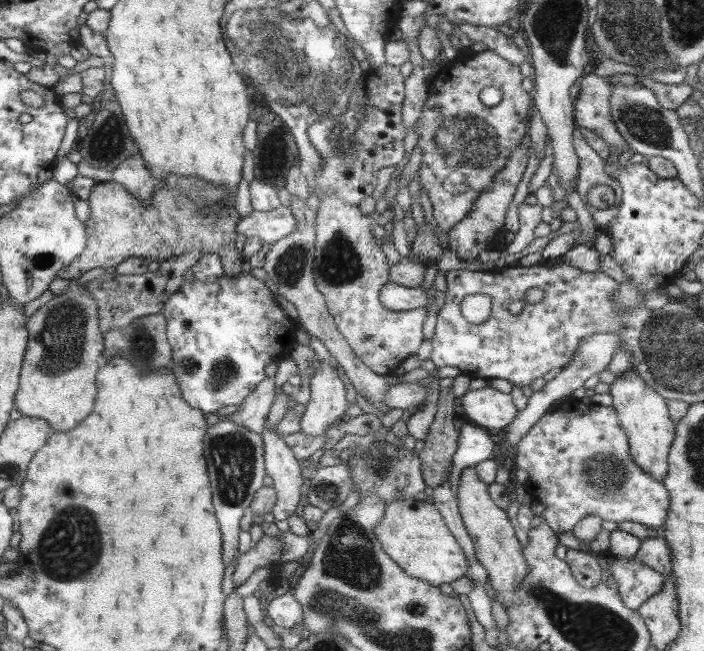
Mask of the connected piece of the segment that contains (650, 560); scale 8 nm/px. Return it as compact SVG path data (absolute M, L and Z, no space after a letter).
M661 534L655 538L645 538L640 541L633 558L645 563L645 566L652 567L653 570L665 577L671 573L672 555L669 554L668 542L661 537Z

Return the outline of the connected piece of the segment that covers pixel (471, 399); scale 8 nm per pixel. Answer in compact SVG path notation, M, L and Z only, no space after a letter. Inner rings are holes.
M489 386L467 391L461 397L463 413L469 421L483 429L505 430L515 416L515 406L511 404L509 393L497 392Z

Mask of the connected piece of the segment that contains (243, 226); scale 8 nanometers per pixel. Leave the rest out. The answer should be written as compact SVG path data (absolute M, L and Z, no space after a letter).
M281 204L267 211L251 211L242 217L237 225L237 234L243 234L244 240L251 237L259 238L261 244L272 245L296 229L297 221L292 211Z

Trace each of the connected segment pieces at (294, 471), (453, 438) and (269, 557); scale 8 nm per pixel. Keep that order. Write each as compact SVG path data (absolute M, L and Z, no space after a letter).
M263 427L259 434L264 450L264 469L272 480L275 504L271 508L273 522L281 522L295 512L297 505L304 502L306 482L301 476L302 467L291 449L277 437L276 431Z
M452 378L438 379L438 402L433 422L429 425L423 448L417 452L420 459L421 478L429 488L443 484L452 464L452 456L457 446L457 429L453 425L453 404L451 393Z
M263 535L257 543L251 545L249 551L237 556L231 578L234 588L245 582L256 568L271 566L272 563L279 561L281 548L281 536Z

